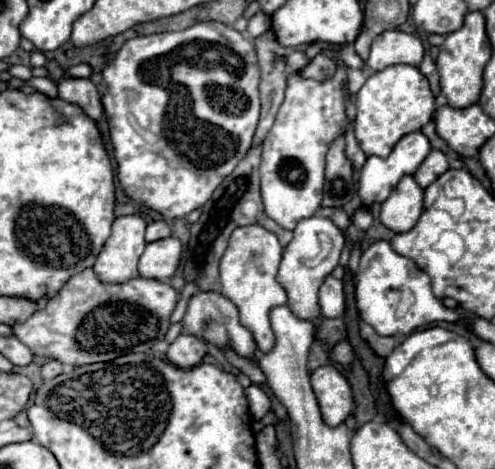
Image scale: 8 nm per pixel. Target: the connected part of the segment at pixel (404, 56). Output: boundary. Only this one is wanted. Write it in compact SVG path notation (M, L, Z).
M386 30L380 36L376 36L366 64L374 72L378 72L392 64L418 66L422 62L422 56L424 56L424 46L416 34Z

